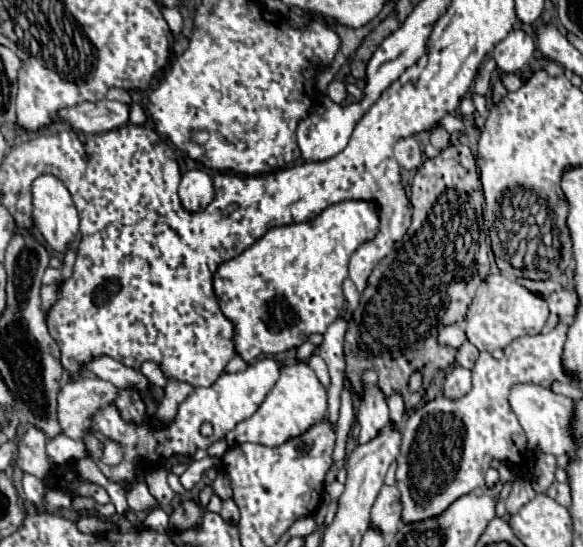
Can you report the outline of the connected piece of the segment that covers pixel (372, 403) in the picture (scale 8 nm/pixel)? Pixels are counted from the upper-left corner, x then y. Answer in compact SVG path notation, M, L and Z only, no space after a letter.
M366 369L362 373L362 393L360 393L360 405L358 405L358 423L360 423L360 443L366 443L378 435L378 431L390 421L388 417L388 405L386 395L378 385L378 375L372 369Z

